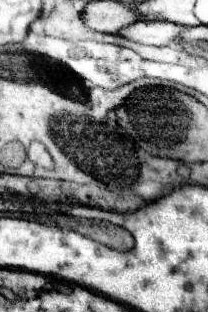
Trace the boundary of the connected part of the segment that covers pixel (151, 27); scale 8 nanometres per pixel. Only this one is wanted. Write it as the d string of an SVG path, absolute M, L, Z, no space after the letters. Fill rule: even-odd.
M136 21L134 25L120 29L118 35L142 45L176 45L182 29L186 27L168 21Z

